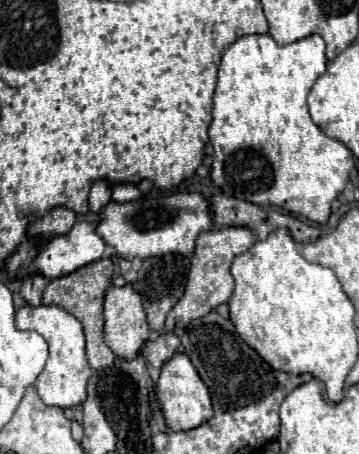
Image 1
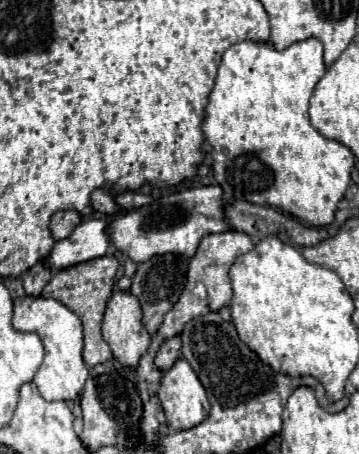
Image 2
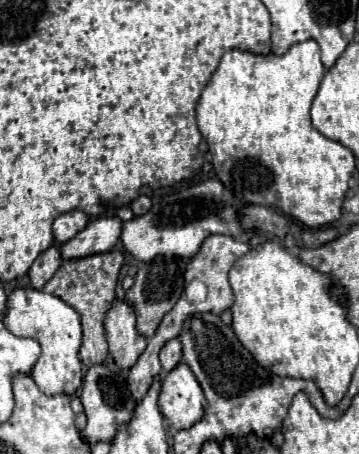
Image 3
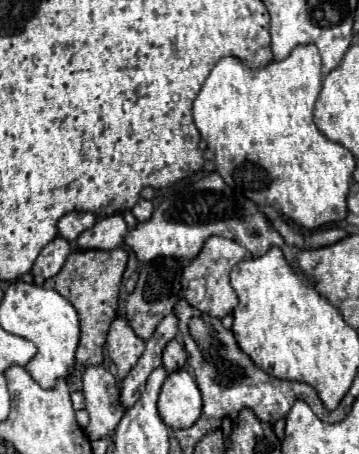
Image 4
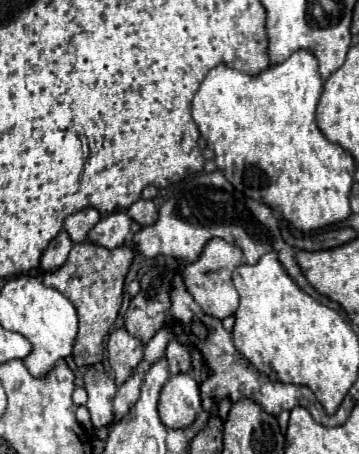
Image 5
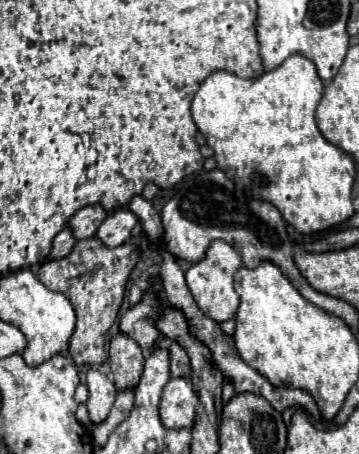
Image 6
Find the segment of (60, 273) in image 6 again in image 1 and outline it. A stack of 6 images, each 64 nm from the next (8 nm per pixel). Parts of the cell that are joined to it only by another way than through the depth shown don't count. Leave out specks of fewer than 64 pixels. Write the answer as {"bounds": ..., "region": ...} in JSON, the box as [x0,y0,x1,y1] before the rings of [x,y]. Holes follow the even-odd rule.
{"bounds":[42,258,114,370],"region":[[[110,258],[96,260],[96,262],[86,264],[66,276],[52,278],[48,282],[48,286],[44,288],[44,298],[42,298],[42,304],[58,304],[82,322],[84,334],[86,334],[86,356],[88,356],[88,364],[94,370],[106,368],[114,362],[114,352],[104,342],[104,318],[102,318],[104,294],[106,294],[108,286],[112,284],[112,272],[114,272],[114,262]]]}

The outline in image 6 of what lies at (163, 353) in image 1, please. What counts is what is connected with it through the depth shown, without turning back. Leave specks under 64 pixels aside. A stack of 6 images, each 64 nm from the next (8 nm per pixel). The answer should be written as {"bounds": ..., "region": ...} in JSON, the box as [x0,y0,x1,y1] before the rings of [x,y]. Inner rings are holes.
{"bounds":[168,342,192,378],"region":[[[172,342],[168,346],[168,350],[170,350],[170,372],[172,372],[172,378],[190,378],[192,368],[190,368],[190,358],[188,358],[186,350],[180,344],[176,344],[176,342]]]}

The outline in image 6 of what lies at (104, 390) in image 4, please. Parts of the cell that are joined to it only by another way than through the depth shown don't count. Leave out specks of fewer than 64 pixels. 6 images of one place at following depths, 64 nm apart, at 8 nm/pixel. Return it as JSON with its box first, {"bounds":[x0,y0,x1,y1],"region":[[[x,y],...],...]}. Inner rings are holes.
{"bounds":[86,368,116,424],"region":[[[90,368],[88,374],[86,374],[86,386],[88,386],[88,392],[90,392],[90,398],[86,402],[88,406],[88,412],[90,412],[90,420],[94,424],[100,424],[106,420],[112,404],[114,404],[114,398],[116,398],[116,386],[98,370]]]}

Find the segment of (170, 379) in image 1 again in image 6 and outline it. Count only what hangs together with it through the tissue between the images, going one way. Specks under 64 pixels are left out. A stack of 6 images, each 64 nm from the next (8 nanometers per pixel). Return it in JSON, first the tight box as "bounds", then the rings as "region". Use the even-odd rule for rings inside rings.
{"bounds":[160,378,196,428],"region":[[[172,378],[162,392],[160,420],[166,428],[186,428],[194,426],[196,418],[196,394],[188,378]]]}

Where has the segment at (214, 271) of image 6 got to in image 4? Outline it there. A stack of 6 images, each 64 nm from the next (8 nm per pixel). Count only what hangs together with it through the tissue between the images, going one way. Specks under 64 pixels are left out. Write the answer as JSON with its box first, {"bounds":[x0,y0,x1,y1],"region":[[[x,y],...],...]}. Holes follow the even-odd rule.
{"bounds":[181,236,246,318],"region":[[[212,236],[206,240],[204,248],[200,250],[200,254],[184,268],[182,272],[181,285],[184,290],[184,298],[188,298],[188,302],[198,308],[200,312],[204,314],[210,314],[214,318],[224,318],[226,314],[230,314],[234,310],[234,306],[238,304],[238,296],[234,292],[234,288],[230,286],[230,270],[242,260],[246,258],[246,248],[236,244],[234,240],[226,240],[222,236]],[[192,280],[200,280],[203,282],[206,288],[206,296],[204,300],[199,302],[196,300],[196,294],[194,301],[192,301],[192,289],[188,288],[189,283]]]}

